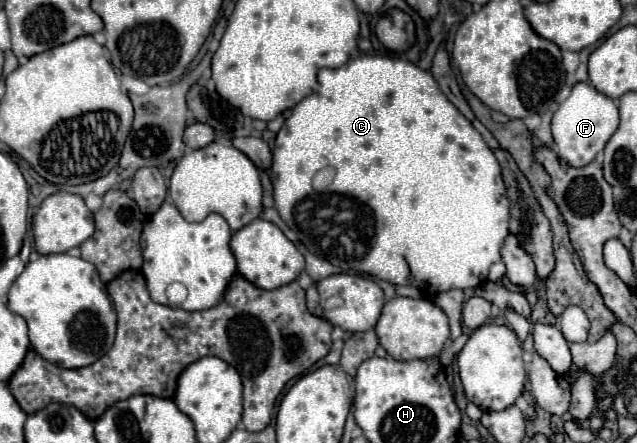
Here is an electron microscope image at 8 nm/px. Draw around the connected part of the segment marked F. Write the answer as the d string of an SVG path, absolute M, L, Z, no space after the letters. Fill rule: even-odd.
M577 83L571 95L559 105L553 115L553 141L557 147L557 155L567 161L571 167L589 165L599 151L603 151L605 143L611 139L619 125L619 111L611 97L599 93L589 83Z

